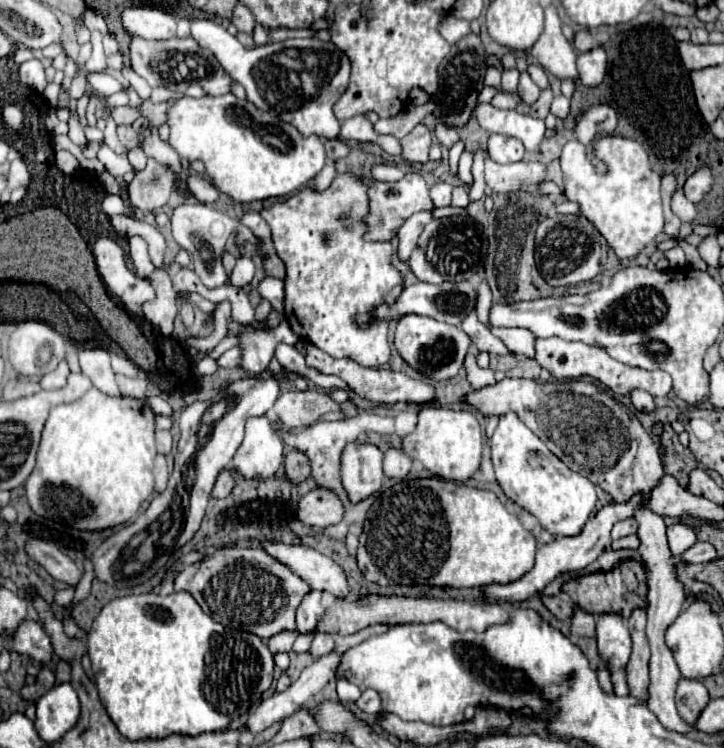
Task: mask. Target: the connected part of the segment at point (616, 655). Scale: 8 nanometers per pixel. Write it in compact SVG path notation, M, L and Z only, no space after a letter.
M603 613L597 619L597 647L601 657L607 661L611 679L615 685L615 695L629 695L625 681L625 665L631 655L631 637L625 619L617 613Z

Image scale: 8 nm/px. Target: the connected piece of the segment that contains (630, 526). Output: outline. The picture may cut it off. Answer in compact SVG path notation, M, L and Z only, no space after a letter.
M629 517L629 519L619 521L619 523L613 527L611 537L613 537L613 539L619 539L619 537L625 537L625 535L637 533L637 529L639 529L639 523L637 523L633 517Z

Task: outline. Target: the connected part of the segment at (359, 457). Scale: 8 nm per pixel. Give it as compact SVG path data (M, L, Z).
M369 441L345 445L341 453L341 481L353 503L363 501L381 487L383 451Z

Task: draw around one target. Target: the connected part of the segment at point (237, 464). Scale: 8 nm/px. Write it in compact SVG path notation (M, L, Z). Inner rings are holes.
M267 415L247 419L245 439L233 455L233 467L253 479L253 477L273 477L283 463L283 441L275 433L273 423Z

